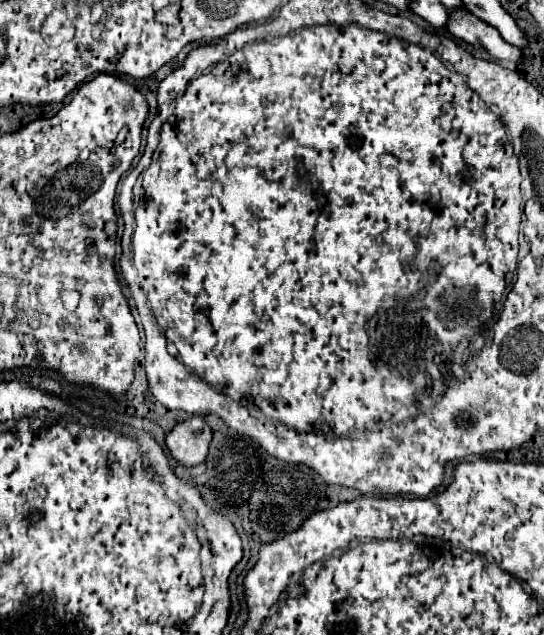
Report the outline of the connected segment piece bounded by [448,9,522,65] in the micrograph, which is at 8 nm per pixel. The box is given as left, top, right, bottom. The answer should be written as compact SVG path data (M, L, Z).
M456 9L448 15L448 31L454 37L458 37L474 47L486 49L488 53L492 53L498 59L504 59L504 61L510 61L516 65L522 63L520 49L506 43L492 25L484 23L482 19L472 15L468 9Z

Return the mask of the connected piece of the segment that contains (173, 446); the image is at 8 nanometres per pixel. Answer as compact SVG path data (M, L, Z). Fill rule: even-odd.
M192 417L180 421L166 437L166 447L170 455L186 467L202 463L208 455L212 441L212 429L202 417Z

